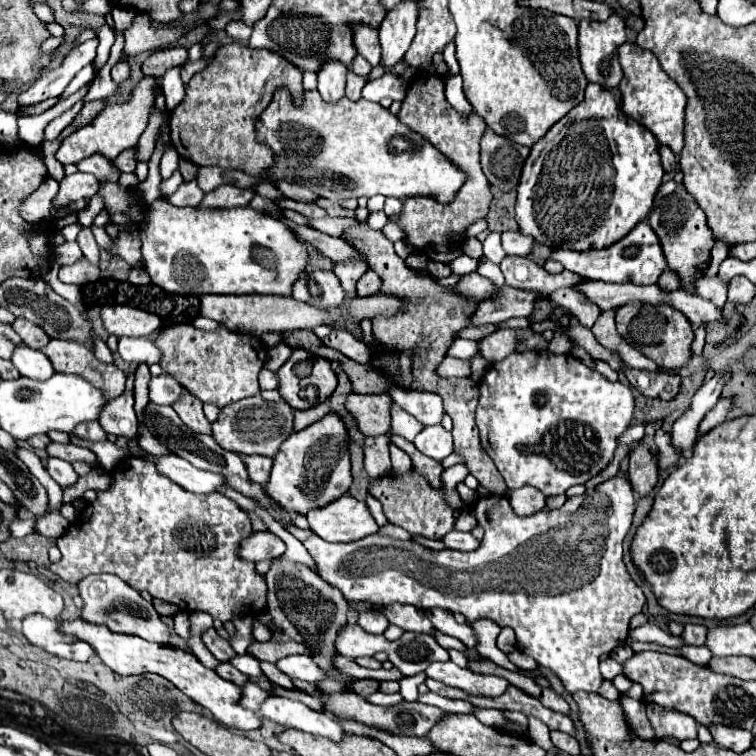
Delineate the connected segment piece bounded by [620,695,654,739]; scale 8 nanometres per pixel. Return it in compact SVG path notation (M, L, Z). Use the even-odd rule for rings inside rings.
M628 695L620 697L620 705L624 709L624 717L628 721L628 725L632 727L632 731L640 737L640 739L654 739L654 731L652 725L646 717L646 709L642 701L634 701Z

